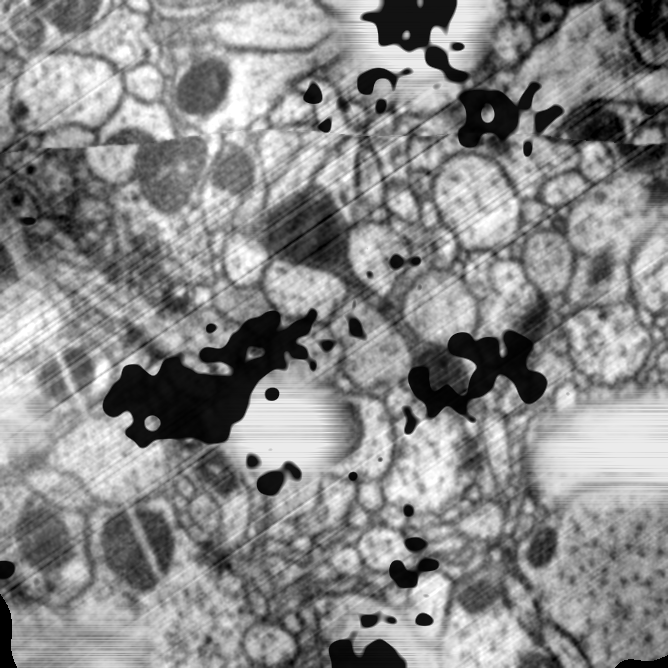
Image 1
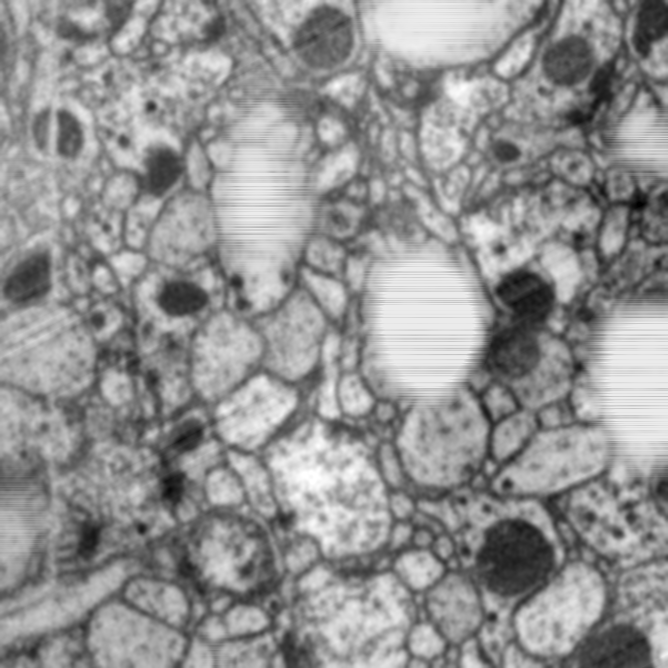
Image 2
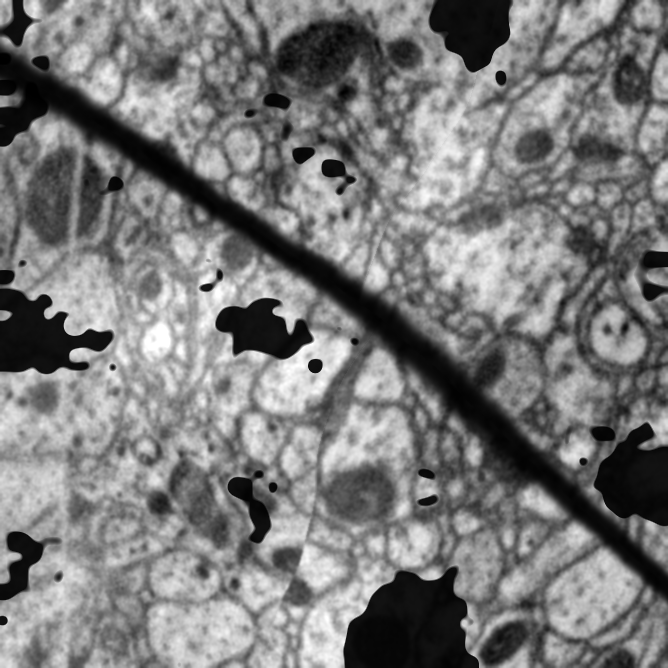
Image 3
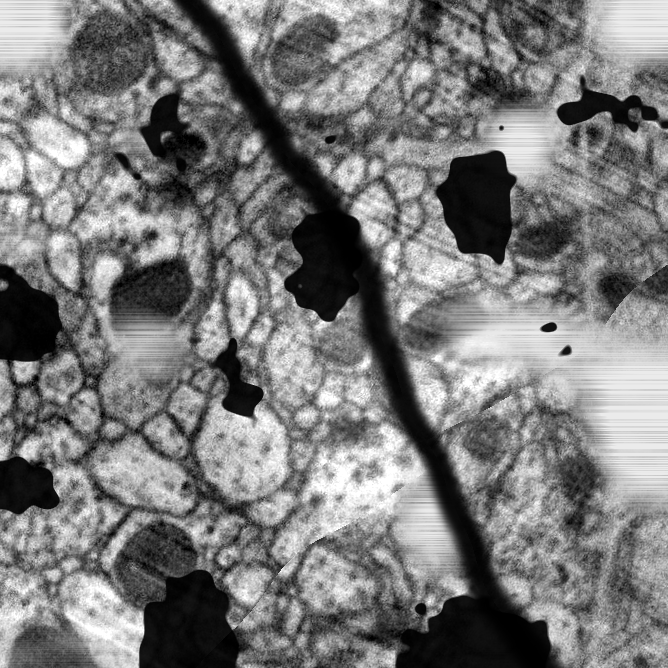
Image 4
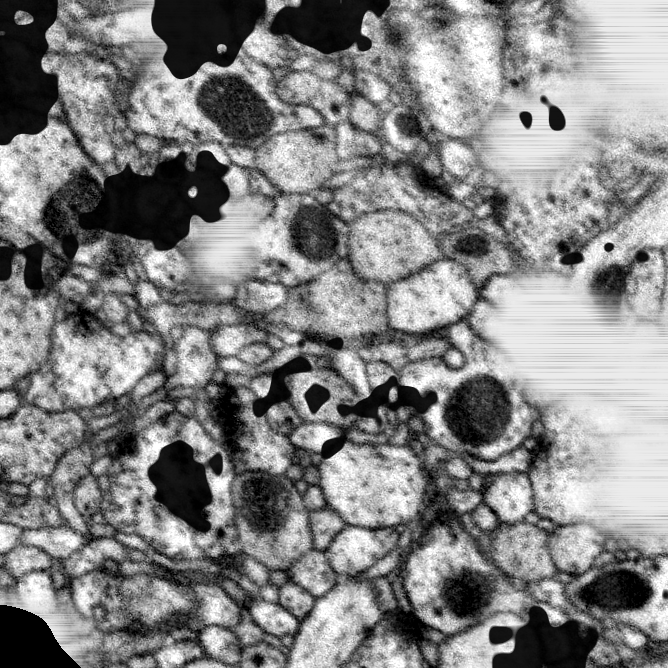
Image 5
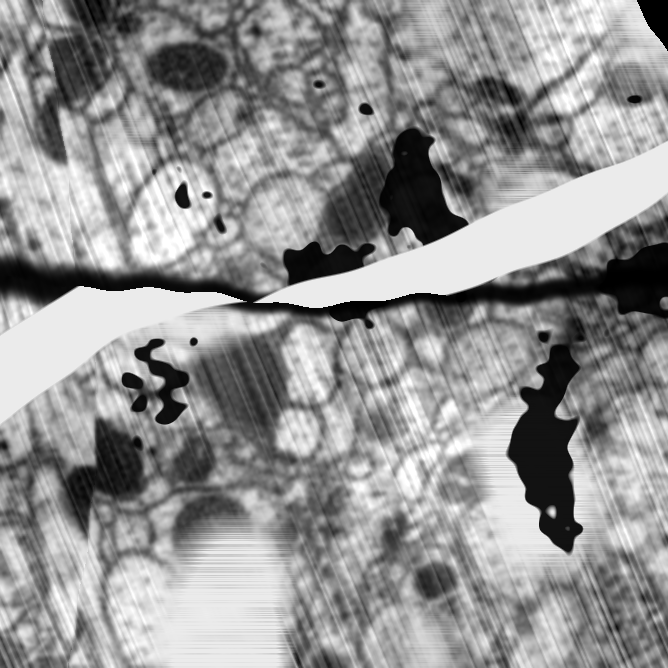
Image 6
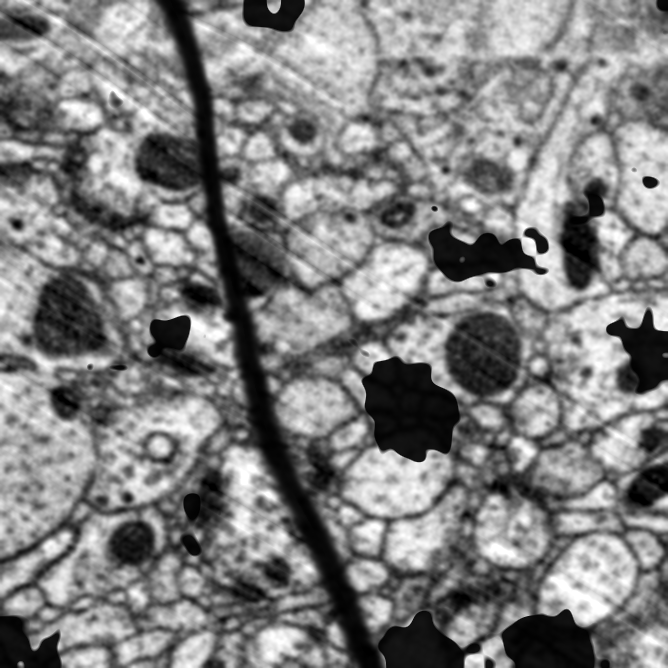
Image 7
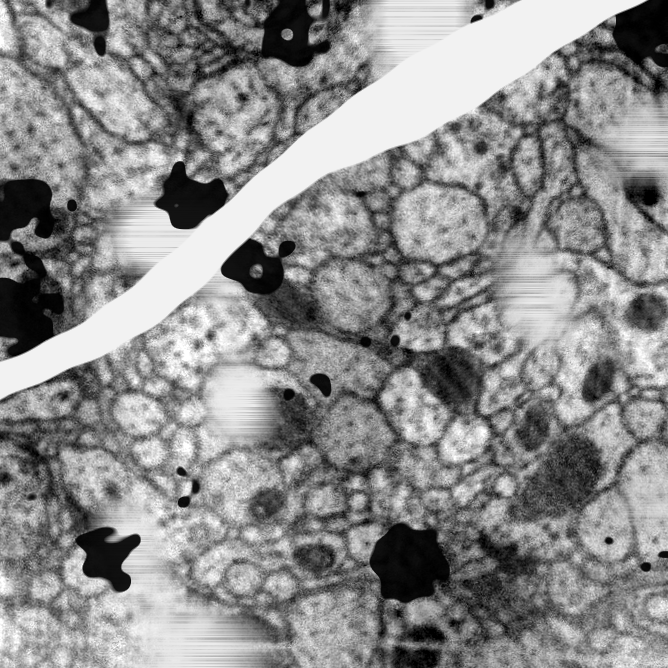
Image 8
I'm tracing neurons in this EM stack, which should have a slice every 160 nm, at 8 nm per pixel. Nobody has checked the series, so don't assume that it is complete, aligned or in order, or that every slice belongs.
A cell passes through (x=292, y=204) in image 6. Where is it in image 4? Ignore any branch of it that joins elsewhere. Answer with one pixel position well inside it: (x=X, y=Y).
(x=295, y=377)

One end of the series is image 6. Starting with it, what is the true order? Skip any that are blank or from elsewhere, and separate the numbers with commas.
6, 1, 8, 3, 7, 5, 2, 4

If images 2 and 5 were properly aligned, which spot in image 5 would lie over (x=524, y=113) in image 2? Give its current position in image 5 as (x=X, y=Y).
(x=56, y=423)

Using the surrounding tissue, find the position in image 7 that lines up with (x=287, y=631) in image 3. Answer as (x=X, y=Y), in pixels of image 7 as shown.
(x=621, y=287)

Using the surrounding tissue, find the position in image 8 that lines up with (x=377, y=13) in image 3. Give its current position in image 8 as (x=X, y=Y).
(x=4, y=250)

